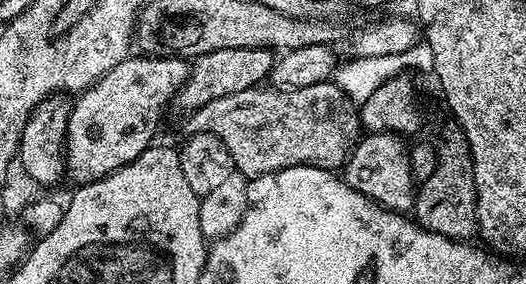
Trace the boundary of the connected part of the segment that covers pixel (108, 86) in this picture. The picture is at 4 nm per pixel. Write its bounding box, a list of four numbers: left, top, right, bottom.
[66,55,191,185]

